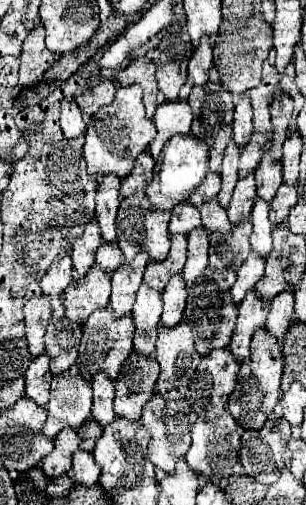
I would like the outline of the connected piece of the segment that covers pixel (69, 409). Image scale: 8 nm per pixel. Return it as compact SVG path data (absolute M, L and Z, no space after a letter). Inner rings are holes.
M77 367L53 377L47 403L49 415L43 425L45 437L55 439L63 427L81 427L91 417L91 395L91 383L79 375Z

